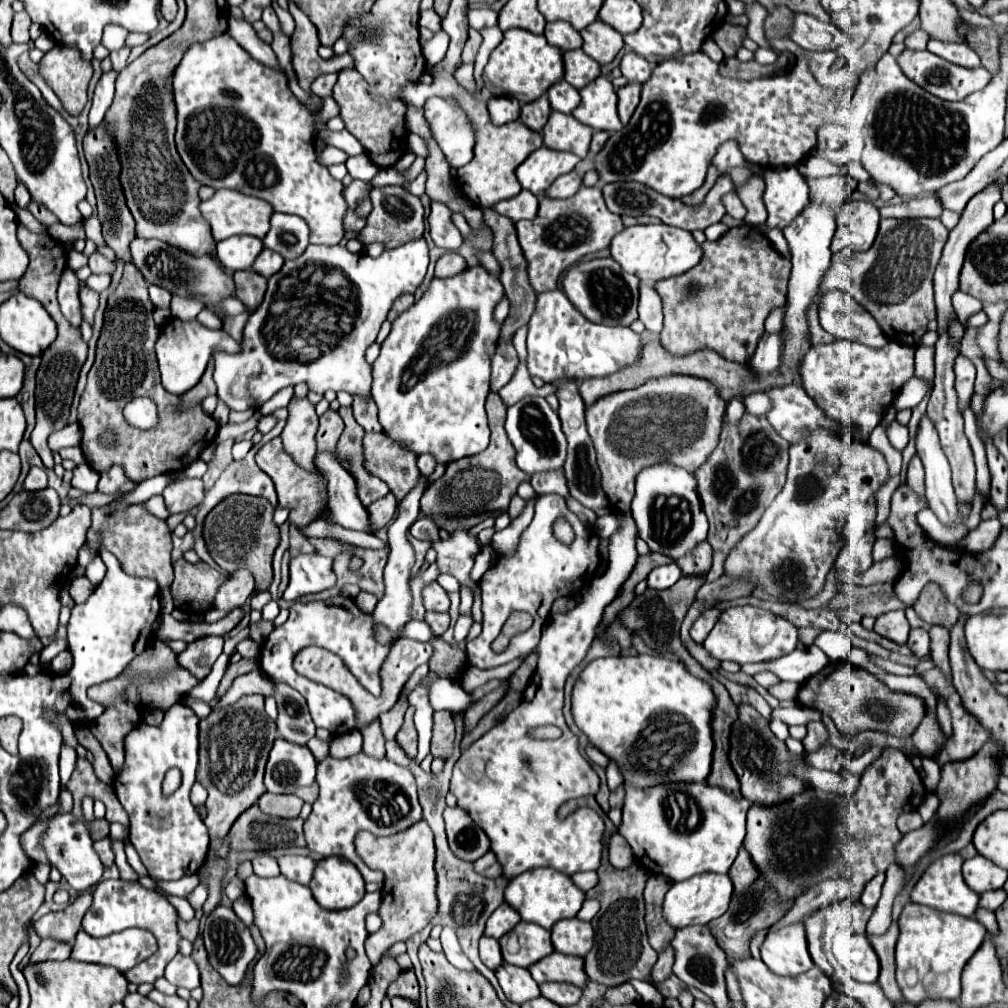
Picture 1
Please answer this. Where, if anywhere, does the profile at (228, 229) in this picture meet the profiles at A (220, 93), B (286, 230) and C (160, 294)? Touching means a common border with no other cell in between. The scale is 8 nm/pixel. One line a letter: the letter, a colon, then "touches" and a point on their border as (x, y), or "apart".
A: touches (249, 194)
B: touches (269, 226)
C: apart

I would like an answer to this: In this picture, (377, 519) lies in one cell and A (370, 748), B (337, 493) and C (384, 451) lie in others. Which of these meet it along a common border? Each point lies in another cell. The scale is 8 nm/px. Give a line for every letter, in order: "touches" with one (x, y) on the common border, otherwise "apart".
A: apart
B: touches (369, 520)
C: touches (394, 496)

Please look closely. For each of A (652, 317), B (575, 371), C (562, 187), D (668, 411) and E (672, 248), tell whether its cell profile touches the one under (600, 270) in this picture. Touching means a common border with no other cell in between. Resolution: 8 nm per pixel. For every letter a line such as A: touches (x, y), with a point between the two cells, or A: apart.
A: touches (638, 300)
B: touches (587, 318)
C: apart
D: apart
E: touches (622, 267)

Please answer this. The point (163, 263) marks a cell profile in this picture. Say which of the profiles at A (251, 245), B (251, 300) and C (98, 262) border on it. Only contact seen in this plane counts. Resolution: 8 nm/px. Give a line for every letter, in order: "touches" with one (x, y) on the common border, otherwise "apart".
A: touches (222, 265)
B: touches (234, 284)
C: apart

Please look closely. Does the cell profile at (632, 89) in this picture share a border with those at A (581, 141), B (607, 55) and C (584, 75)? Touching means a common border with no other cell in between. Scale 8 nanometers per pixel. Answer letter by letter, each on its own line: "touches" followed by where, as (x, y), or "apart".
A: apart
B: apart
C: apart

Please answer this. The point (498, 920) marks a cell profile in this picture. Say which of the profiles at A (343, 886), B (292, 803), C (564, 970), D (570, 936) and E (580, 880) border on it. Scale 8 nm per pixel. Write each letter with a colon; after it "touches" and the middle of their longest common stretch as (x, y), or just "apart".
A: apart
B: apart
C: apart
D: apart
E: apart

